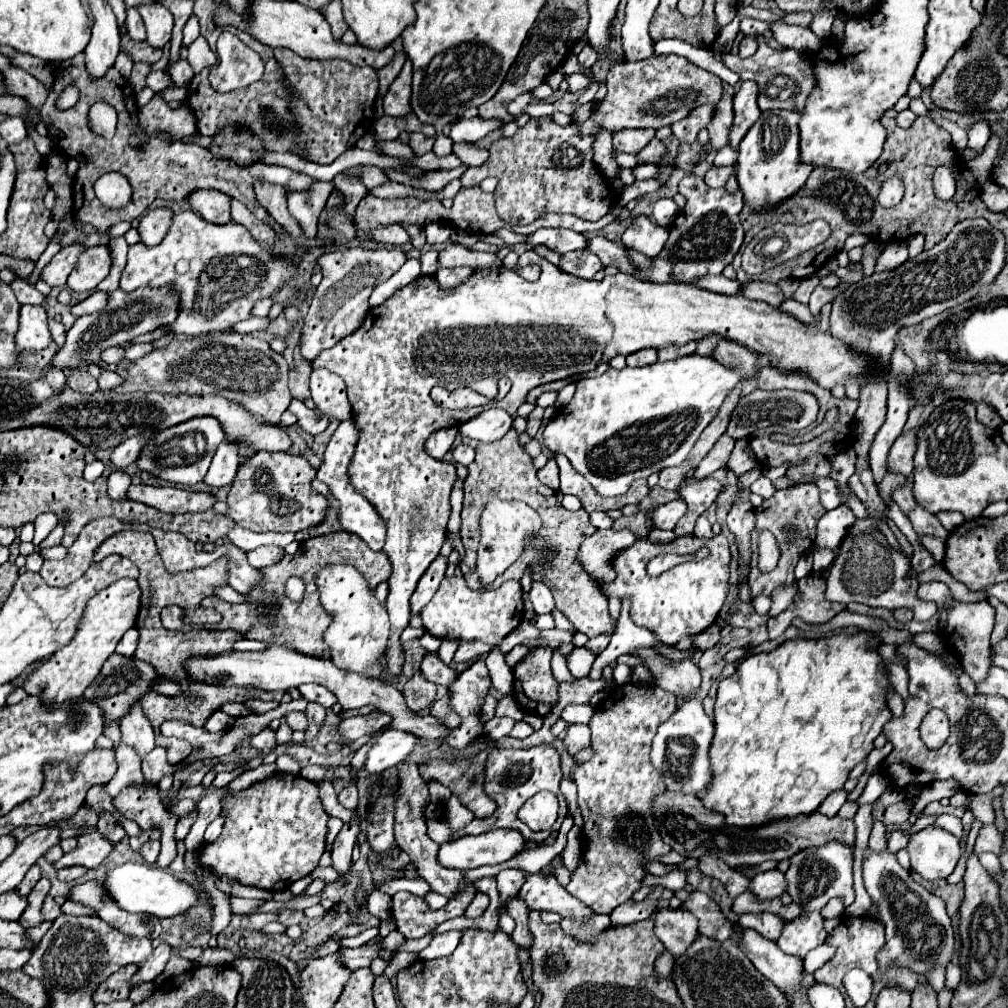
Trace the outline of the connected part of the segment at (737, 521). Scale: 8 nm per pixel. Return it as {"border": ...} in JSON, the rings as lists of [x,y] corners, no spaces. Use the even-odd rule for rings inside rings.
{"border":[[[755,468],[744,474],[738,476],[738,492],[736,492],[736,498],[734,498],[734,504],[728,512],[728,530],[732,532],[734,540],[736,540],[736,546],[738,546],[738,554],[740,554],[740,560],[738,560],[738,594],[732,602],[732,608],[728,612],[728,616],[736,614],[738,612],[738,606],[742,604],[740,600],[740,588],[742,584],[746,582],[748,574],[750,574],[750,560],[752,560],[752,546],[750,546],[750,534],[754,530],[754,520],[756,520],[756,514],[754,514],[754,506],[750,504],[750,486],[752,482],[761,477],[761,469]]]}

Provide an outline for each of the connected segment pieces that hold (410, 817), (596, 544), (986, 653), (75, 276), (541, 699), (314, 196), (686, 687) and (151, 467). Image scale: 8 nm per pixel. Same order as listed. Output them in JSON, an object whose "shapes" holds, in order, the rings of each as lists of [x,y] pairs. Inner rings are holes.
{"shapes":[[[[410,760],[398,764],[398,772],[400,772],[400,782],[398,786],[402,786],[402,798],[398,798],[398,806],[396,806],[396,826],[394,826],[394,836],[398,838],[398,846],[400,850],[404,850],[412,864],[418,868],[418,874],[420,878],[424,878],[432,890],[444,894],[446,898],[454,898],[458,894],[458,888],[460,884],[464,884],[464,888],[472,888],[474,882],[466,882],[464,878],[464,870],[450,870],[450,868],[444,868],[436,862],[436,852],[438,852],[438,844],[434,840],[428,838],[426,834],[426,822],[422,820],[422,806],[426,802],[430,802],[430,796],[428,796],[428,790],[426,790],[426,782],[422,782],[420,774],[418,774],[418,766]]],[[[608,528],[608,530],[596,530],[590,538],[586,538],[578,550],[578,560],[584,564],[584,568],[588,570],[590,578],[596,580],[596,582],[610,582],[616,578],[616,572],[612,570],[610,566],[610,558],[618,552],[618,550],[624,550],[626,546],[634,544],[638,540],[638,536],[630,530],[630,528],[622,528],[622,530],[614,530],[614,528]]],[[[928,582],[928,584],[920,584],[918,588],[918,596],[926,602],[934,602],[940,610],[946,608],[948,612],[948,620],[946,626],[942,630],[942,638],[946,642],[950,642],[952,650],[960,656],[962,668],[964,672],[974,680],[974,684],[980,684],[982,680],[988,678],[988,672],[992,668],[992,646],[990,646],[990,634],[994,628],[994,608],[988,604],[987,600],[980,602],[960,602],[952,596],[950,588],[944,582]]],[[[108,246],[88,248],[80,256],[74,270],[70,272],[68,286],[74,292],[90,292],[98,286],[100,280],[104,280],[108,276],[110,268],[112,268],[112,256],[110,256]]],[[[536,648],[514,666],[514,696],[522,710],[546,716],[558,702],[558,682],[552,676],[550,660],[552,660],[552,648]]],[[[314,182],[314,190],[310,190],[308,196],[306,194],[292,194],[290,196],[288,210],[290,210],[292,218],[300,224],[300,228],[304,228],[306,238],[316,236],[320,212],[324,210],[324,204],[326,204],[332,190],[334,190],[332,182]]],[[[648,648],[644,666],[650,670],[654,686],[674,694],[676,698],[692,698],[702,686],[700,668],[690,660],[672,660],[654,648]]],[[[198,416],[198,418],[190,418],[178,426],[170,426],[166,430],[162,430],[152,442],[148,442],[138,458],[138,468],[152,472],[154,476],[160,476],[168,482],[176,482],[182,486],[192,486],[200,480],[204,480],[214,450],[218,448],[218,444],[226,438],[226,432],[222,430],[222,424],[218,422],[218,418],[214,416]]]]}

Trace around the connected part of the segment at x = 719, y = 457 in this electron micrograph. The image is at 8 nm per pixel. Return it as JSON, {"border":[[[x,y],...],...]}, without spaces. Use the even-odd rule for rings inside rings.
{"border":[[[724,434],[716,444],[714,444],[714,448],[706,454],[706,458],[700,462],[700,466],[696,468],[696,472],[694,472],[694,478],[706,478],[706,476],[710,476],[712,472],[716,472],[718,468],[722,468],[722,466],[726,466],[728,464],[728,458],[730,458],[730,454],[732,454],[732,448],[734,448],[734,438],[730,438],[728,434]]]}

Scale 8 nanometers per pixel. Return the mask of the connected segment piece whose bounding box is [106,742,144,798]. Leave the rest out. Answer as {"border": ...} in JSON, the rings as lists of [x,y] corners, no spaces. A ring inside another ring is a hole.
{"border":[[[120,742],[118,752],[116,752],[116,762],[118,762],[118,770],[114,774],[114,778],[108,782],[106,790],[112,798],[116,798],[122,788],[128,786],[142,786],[144,778],[142,778],[142,770],[140,770],[140,762],[138,756],[134,754],[134,750],[130,750],[130,746],[126,746],[124,742]]]}

